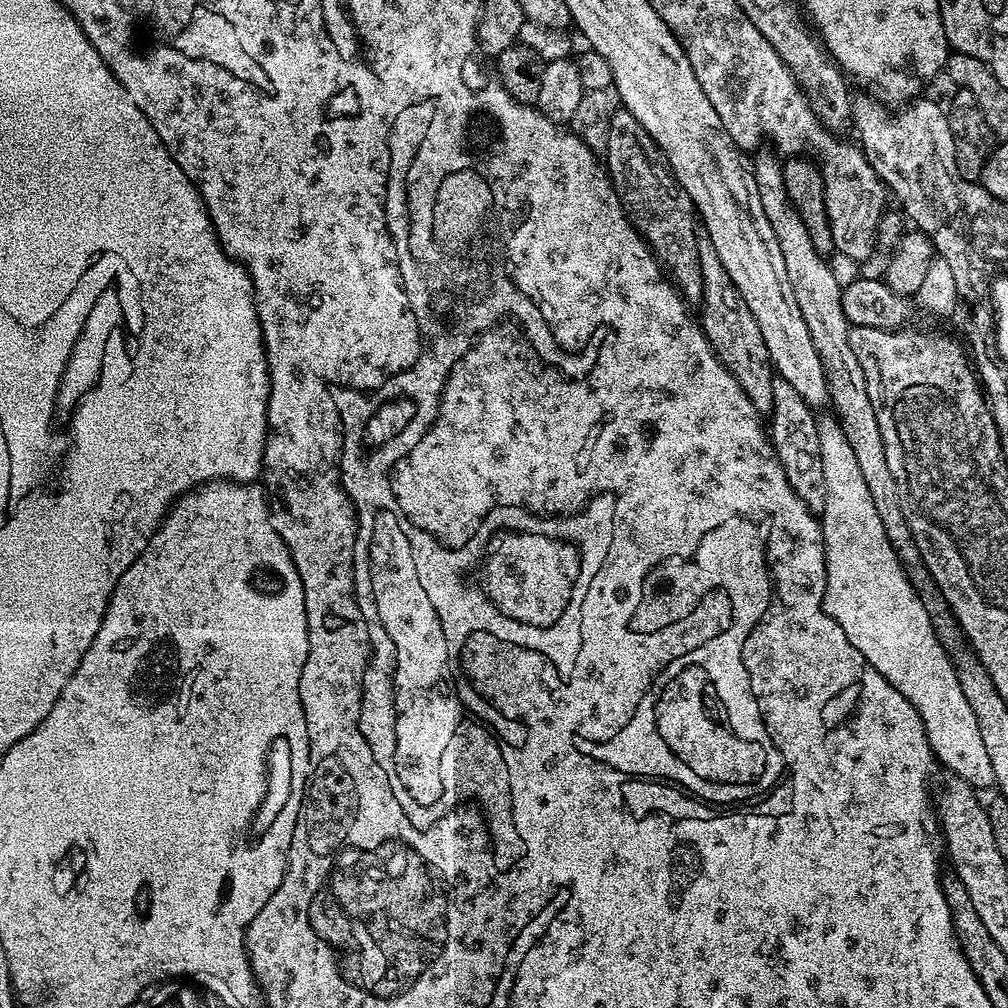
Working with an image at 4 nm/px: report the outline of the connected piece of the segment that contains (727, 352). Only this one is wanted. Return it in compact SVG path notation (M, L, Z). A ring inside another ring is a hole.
M704 246L700 249L700 265L704 278L704 316L702 327L716 356L736 377L746 396L750 398L756 411L761 414L771 413L774 406L774 365L766 342L762 338L762 330L746 304L746 298L734 284L726 266L722 264L715 249Z

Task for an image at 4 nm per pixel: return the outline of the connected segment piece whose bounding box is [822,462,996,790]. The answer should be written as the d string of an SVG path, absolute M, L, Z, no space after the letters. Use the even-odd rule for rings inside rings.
M847 462L840 470L825 469L826 502L822 513L824 529L824 553L826 554L826 586L824 587L824 609L838 626L850 638L850 642L898 690L908 699L909 705L915 708L916 715L922 718L928 741L935 757L940 759L957 776L963 777L968 784L977 790L992 788L996 783L994 766L990 766L990 753L982 742L982 730L978 728L978 718L974 718L974 710L970 710L970 702L966 702L966 694L962 694L960 673L952 663L951 656L942 646L938 634L932 628L932 619L922 606L922 598L914 590L898 554L886 534L886 526L882 526L882 518L878 518L878 510L874 510L874 498L870 498L870 486L857 472L853 463Z

